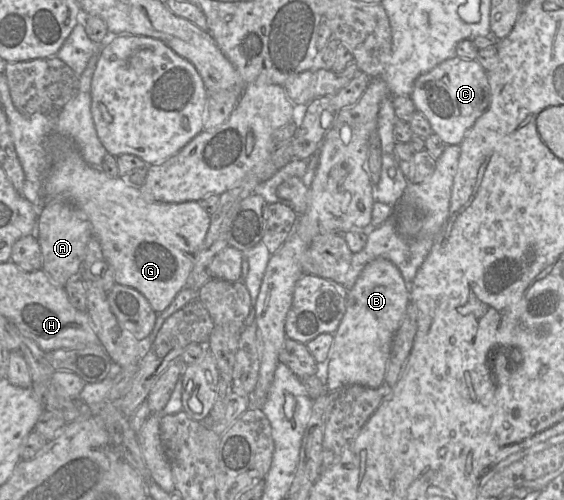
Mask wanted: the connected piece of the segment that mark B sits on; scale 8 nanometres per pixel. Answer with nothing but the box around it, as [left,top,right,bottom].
[321,258,409,391]

